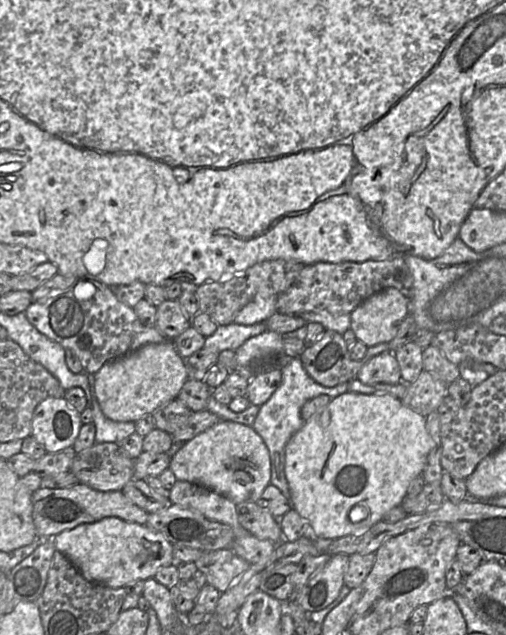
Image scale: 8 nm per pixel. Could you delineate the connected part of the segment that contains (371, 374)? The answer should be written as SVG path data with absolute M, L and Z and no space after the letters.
M387 351L373 356L359 370L356 379L367 385L400 382L400 367L394 353Z

